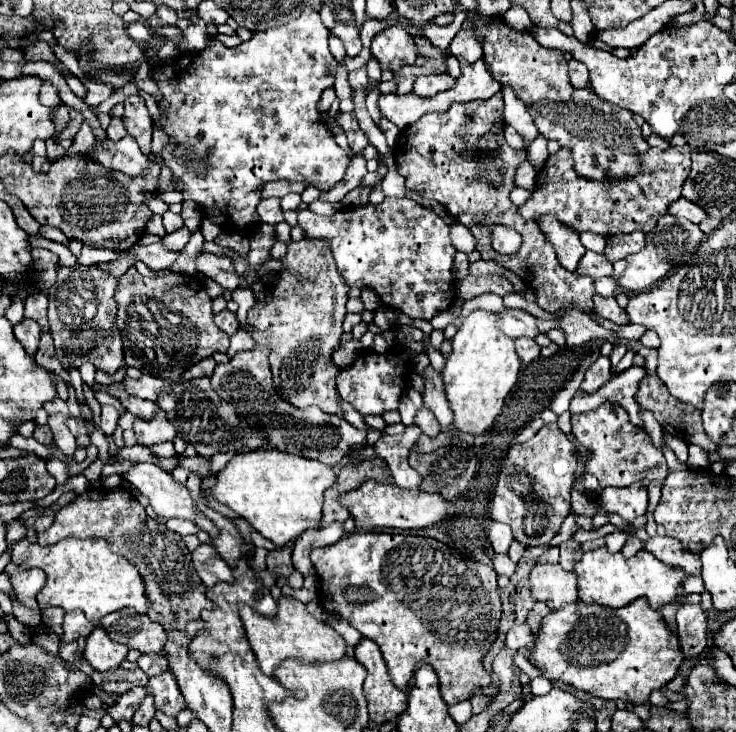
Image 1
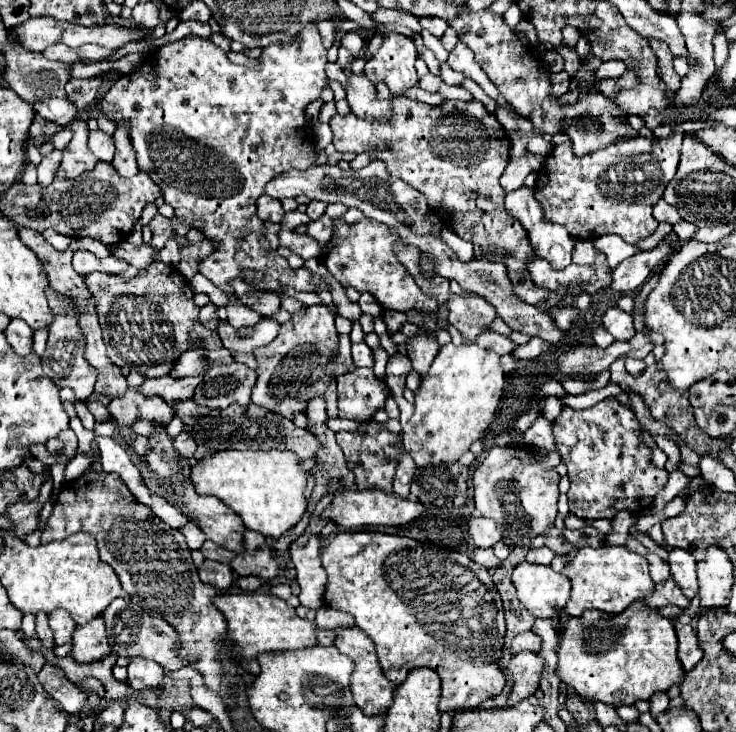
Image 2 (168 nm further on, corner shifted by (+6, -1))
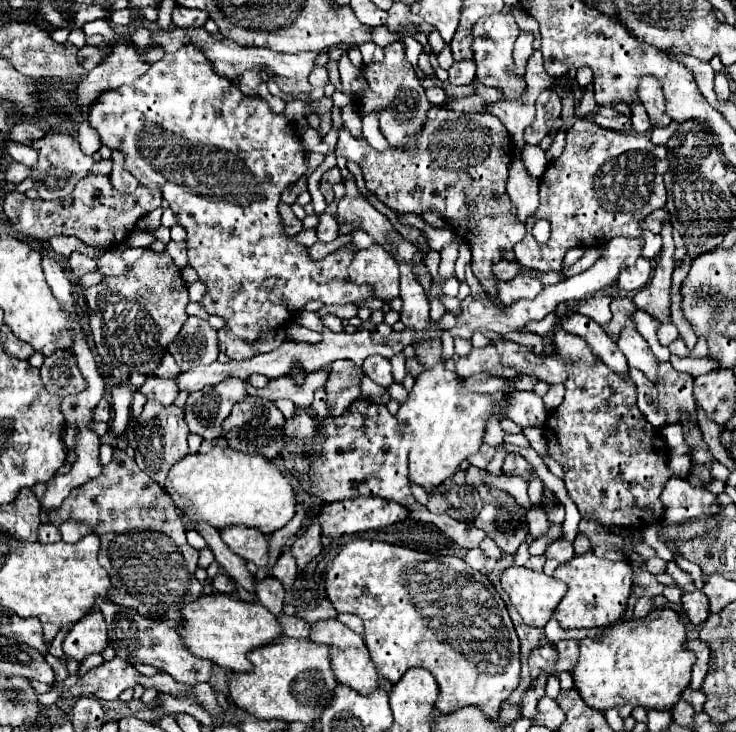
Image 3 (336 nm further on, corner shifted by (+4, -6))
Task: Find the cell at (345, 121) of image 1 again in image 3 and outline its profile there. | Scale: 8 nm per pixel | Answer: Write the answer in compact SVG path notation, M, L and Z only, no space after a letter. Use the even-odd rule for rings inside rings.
M432 106L428 122L420 132L416 152L388 148L388 152L380 154L342 128L338 132L336 156L358 162L364 172L366 188L388 208L412 214L426 210L440 212L448 228L470 246L472 272L488 292L494 278L492 266L500 260L514 260L512 248L526 234L510 196L506 196L514 142L498 142L500 128L500 120L492 114L460 114L446 106ZM466 198L472 200L468 208Z

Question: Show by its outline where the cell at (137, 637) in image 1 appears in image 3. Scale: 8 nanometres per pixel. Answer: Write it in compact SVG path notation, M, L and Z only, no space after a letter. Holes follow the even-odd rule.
M96 600L96 606L104 614L104 620L108 624L108 640L110 640L112 648L116 650L116 656L120 656L128 664L136 664L136 662L150 664L150 666L170 674L176 682L188 684L188 686L210 680L212 662L210 660L200 660L188 648L184 648L182 638L180 638L176 628L170 628L162 620L148 620L148 618L140 616L136 610L118 606L118 604L108 602L108 600L106 602Z

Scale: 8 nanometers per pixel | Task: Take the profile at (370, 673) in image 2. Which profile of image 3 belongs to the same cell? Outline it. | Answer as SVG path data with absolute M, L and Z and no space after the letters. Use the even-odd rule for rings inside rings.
M320 620L310 626L310 640L318 642L318 644L326 644L330 648L330 662L332 662L332 670L334 670L334 676L338 682L352 686L360 694L370 694L372 690L376 690L378 672L374 668L374 662L368 654L364 640L356 632L352 632L338 620Z

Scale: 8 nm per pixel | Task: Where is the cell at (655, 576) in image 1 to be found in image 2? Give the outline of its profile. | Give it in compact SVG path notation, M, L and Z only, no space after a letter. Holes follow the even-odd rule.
M604 545L598 549L582 547L576 557L562 569L562 573L572 581L572 597L566 605L570 617L582 615L586 609L600 609L606 613L622 613L630 603L644 601L654 593L654 581L648 571L650 563L644 555L630 553L626 547Z

